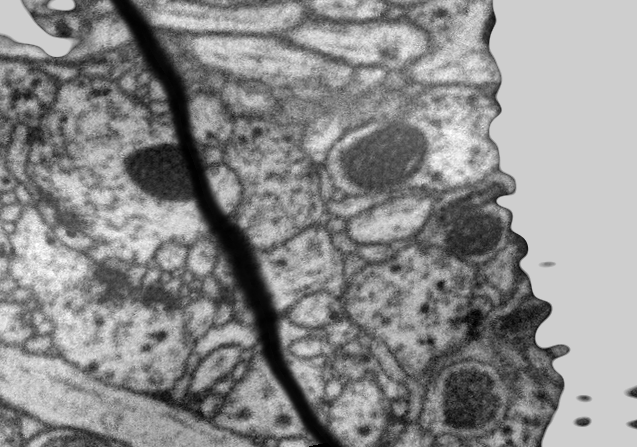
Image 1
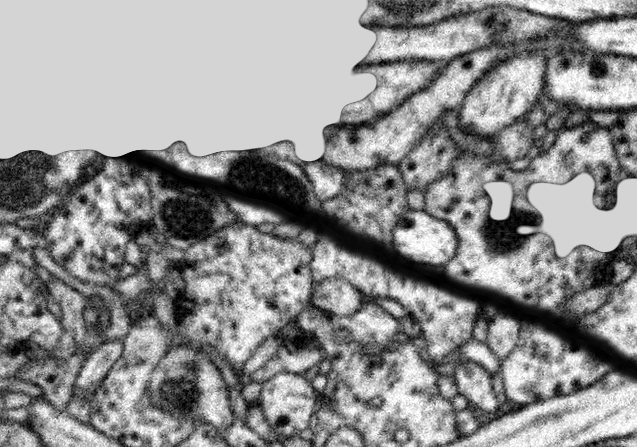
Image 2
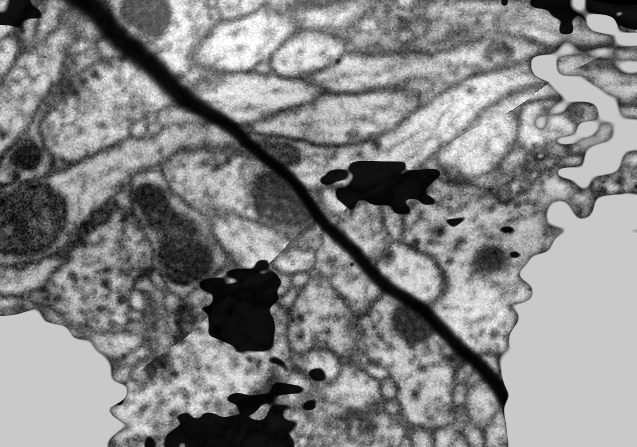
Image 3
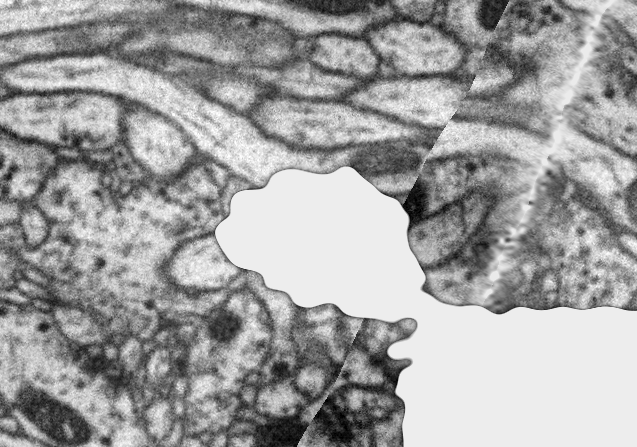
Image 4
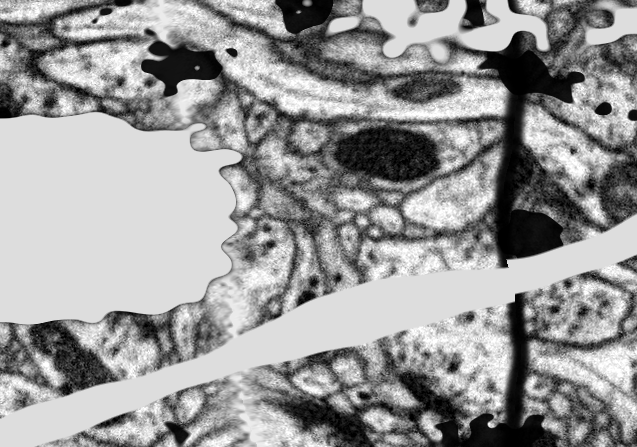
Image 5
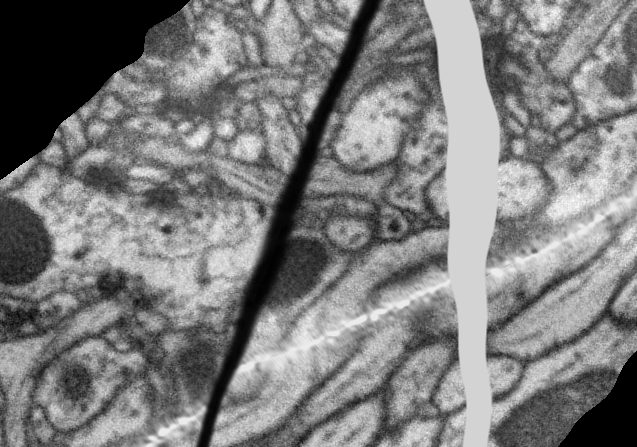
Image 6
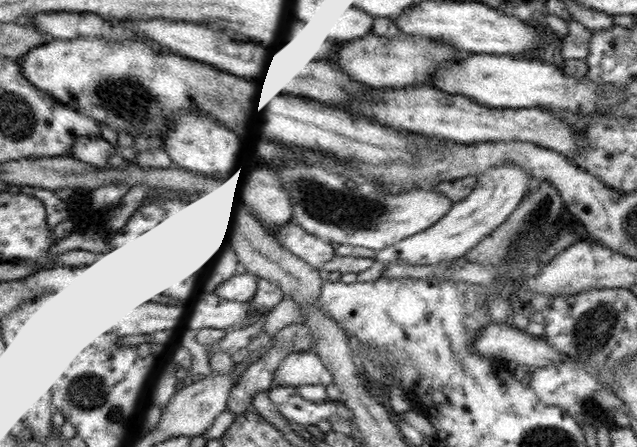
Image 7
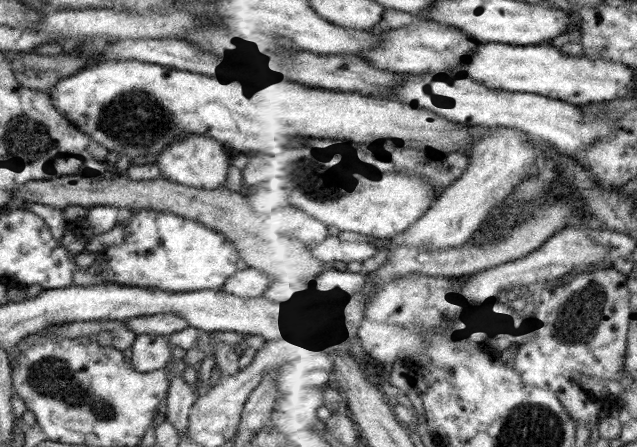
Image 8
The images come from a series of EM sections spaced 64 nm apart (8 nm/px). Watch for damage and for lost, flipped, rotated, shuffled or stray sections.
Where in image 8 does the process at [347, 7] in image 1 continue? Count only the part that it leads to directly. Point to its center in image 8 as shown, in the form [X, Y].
[353, 10]

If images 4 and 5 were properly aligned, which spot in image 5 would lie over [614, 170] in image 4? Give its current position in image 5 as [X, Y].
[586, 158]

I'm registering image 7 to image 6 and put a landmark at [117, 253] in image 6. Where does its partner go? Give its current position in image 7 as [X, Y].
[483, 389]

